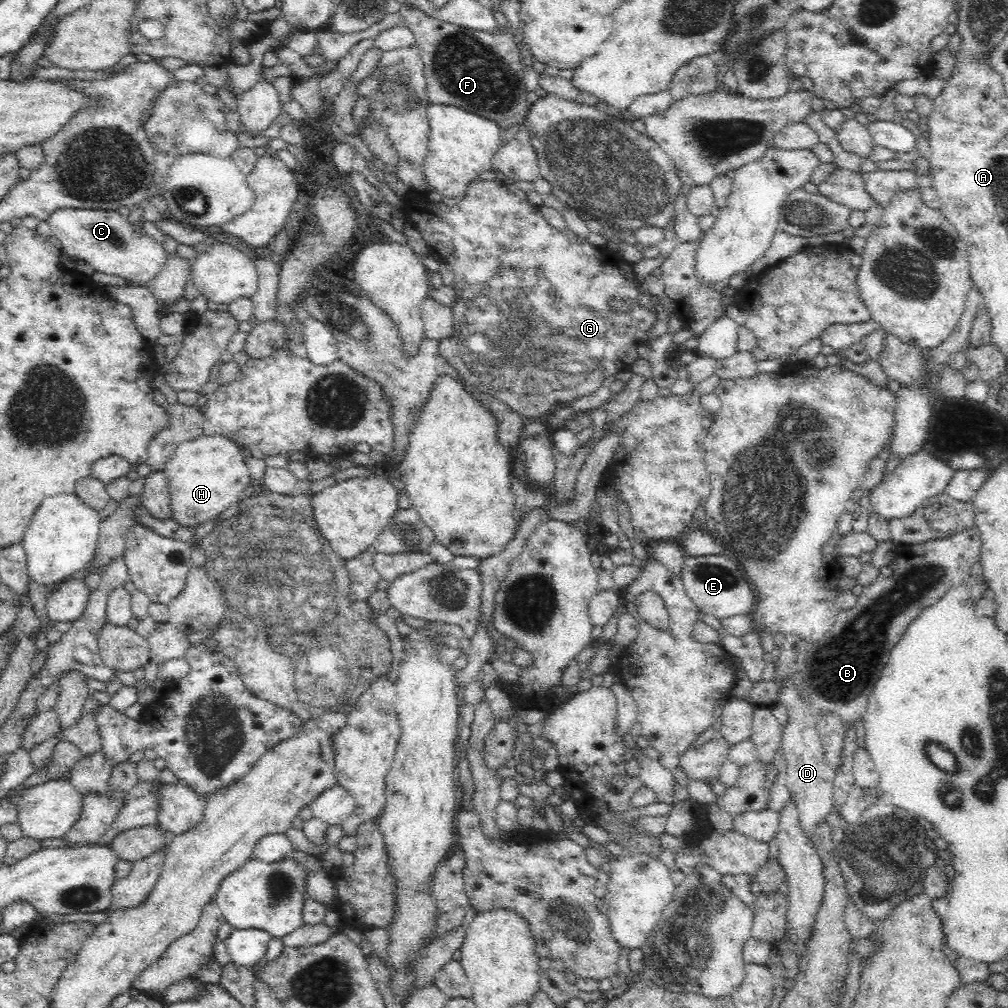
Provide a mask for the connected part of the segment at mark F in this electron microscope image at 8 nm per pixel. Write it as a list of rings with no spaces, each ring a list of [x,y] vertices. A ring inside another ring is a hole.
[[[403,4],[399,12],[406,18],[407,25],[415,36],[416,47],[420,50],[426,92],[431,105],[452,105],[472,114],[480,114],[495,122],[502,131],[525,120],[529,111],[526,101],[528,91],[523,81],[522,56],[514,41],[514,35],[509,31],[509,24],[505,31],[499,30],[498,27],[496,32],[482,32],[450,24],[435,16],[431,17],[413,5]]]

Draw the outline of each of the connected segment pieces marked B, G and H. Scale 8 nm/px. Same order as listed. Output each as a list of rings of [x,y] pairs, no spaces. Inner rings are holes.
[[[972,527],[962,534],[918,544],[899,545],[894,549],[894,558],[886,562],[879,575],[869,586],[864,587],[857,596],[855,606],[838,613],[830,630],[818,642],[811,643],[807,659],[799,671],[802,675],[804,690],[810,700],[810,708],[818,715],[837,714],[845,724],[855,726],[866,712],[870,694],[878,683],[882,670],[889,660],[891,650],[898,644],[910,622],[931,604],[934,604],[947,590],[968,583],[970,596],[978,601],[988,588],[979,563],[982,540],[979,531]]]
[[[478,177],[476,180],[469,182],[467,188],[466,193],[461,198],[444,197],[442,200],[434,198],[430,194],[409,191],[406,198],[404,198],[404,204],[400,207],[405,214],[404,222],[410,223],[414,229],[418,230],[422,239],[434,248],[440,260],[452,266],[454,273],[452,287],[457,299],[452,306],[454,312],[452,320],[453,334],[452,339],[441,341],[438,347],[439,353],[454,367],[454,370],[461,375],[463,380],[474,385],[481,393],[504,402],[506,407],[514,410],[526,420],[545,420],[553,409],[569,405],[575,399],[580,399],[584,395],[594,394],[602,386],[603,379],[610,378],[611,375],[630,368],[630,365],[636,360],[635,349],[642,344],[644,336],[658,320],[658,314],[656,314],[654,308],[650,311],[638,305],[639,282],[634,278],[633,264],[628,263],[620,254],[614,254],[606,247],[595,247],[586,238],[578,237],[568,227],[564,230],[555,229],[542,216],[540,206],[533,205],[528,200],[522,200],[512,192],[508,192],[504,182],[483,181],[482,178]],[[610,298],[621,298],[628,302],[634,302],[632,304],[634,307],[630,307],[630,310],[623,313],[608,309]]]
[[[221,435],[180,443],[163,472],[169,486],[171,518],[178,525],[192,529],[206,520],[217,519],[239,500],[251,482],[246,452]]]

